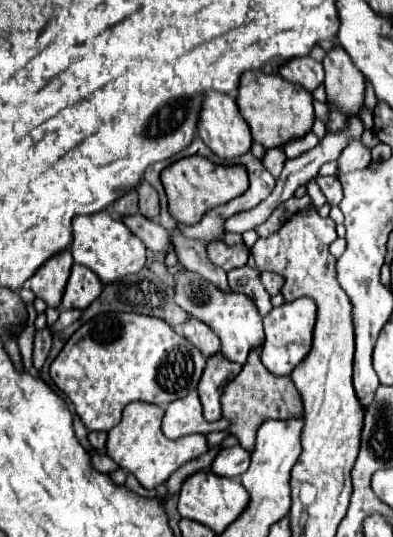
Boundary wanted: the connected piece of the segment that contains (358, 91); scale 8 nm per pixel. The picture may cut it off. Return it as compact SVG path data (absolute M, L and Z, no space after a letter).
M335 44L323 58L325 90L329 102L337 104L345 114L357 114L363 104L365 76L355 68L349 54Z

